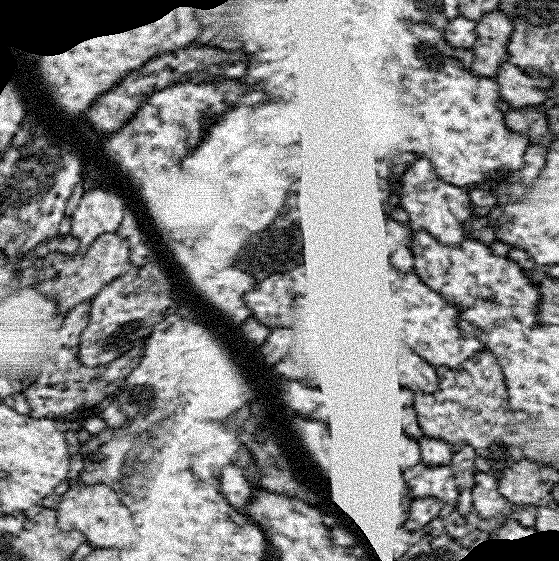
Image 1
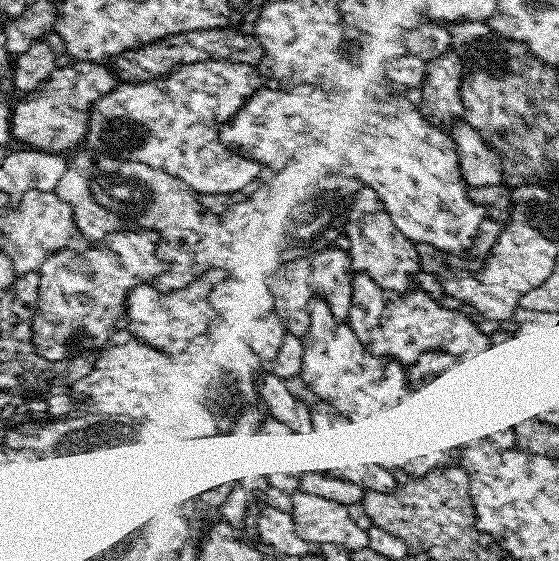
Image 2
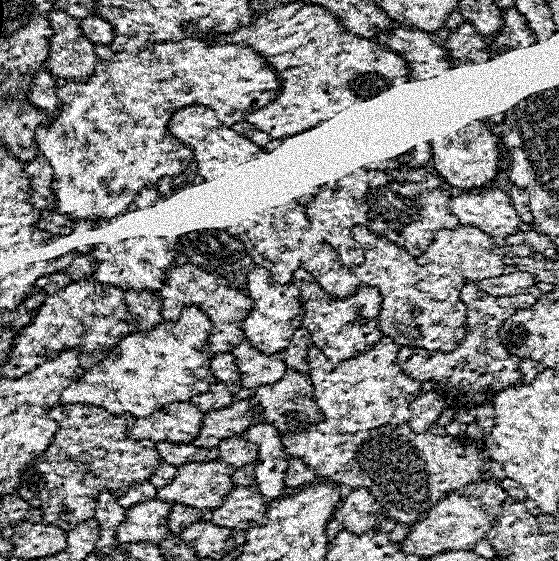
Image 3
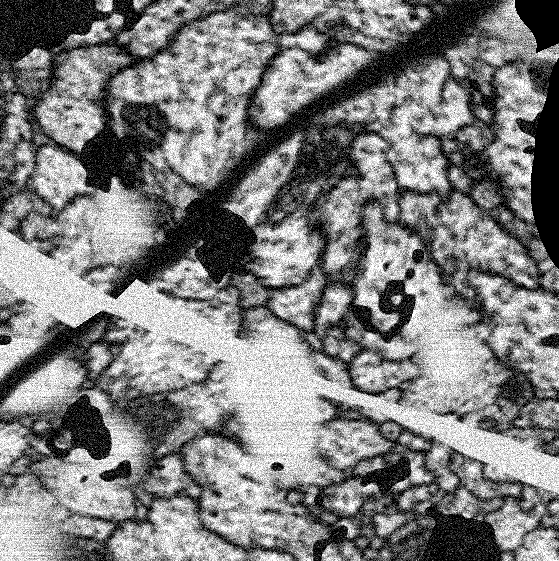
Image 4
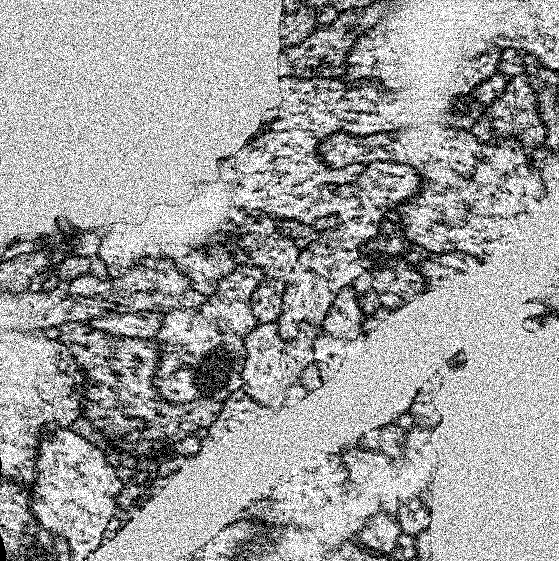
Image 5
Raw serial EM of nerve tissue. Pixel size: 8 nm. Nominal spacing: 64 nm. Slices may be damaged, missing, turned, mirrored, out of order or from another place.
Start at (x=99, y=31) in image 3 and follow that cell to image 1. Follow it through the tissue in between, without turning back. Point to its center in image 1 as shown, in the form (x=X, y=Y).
(x=461, y=33)

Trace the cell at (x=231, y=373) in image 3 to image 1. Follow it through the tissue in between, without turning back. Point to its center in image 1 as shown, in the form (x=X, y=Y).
(x=274, y=350)

